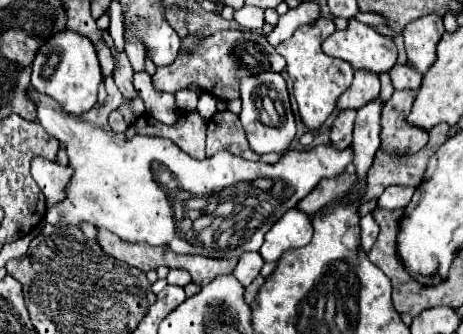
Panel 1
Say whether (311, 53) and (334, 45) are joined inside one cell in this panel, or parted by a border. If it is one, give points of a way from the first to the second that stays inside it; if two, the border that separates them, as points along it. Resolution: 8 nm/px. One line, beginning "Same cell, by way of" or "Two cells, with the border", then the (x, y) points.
Two cells, with the border (337, 30), (323, 42), (321, 46), (322, 51), (330, 57), (348, 62), (355, 71)

